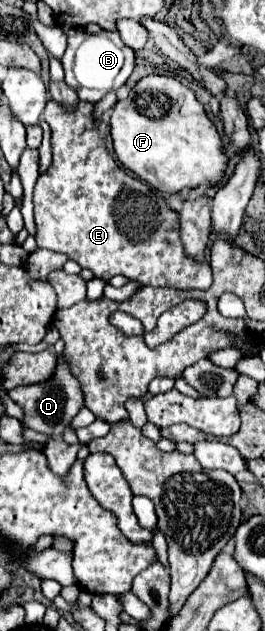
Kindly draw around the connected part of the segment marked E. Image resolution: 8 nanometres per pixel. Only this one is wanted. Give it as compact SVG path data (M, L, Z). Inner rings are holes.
M49 101L43 111L43 119L53 131L53 163L49 171L37 179L33 195L37 247L67 255L81 267L91 269L93 275L101 277L103 281L109 281L115 275L125 275L127 279L141 281L151 287L173 287L181 291L209 289L213 283L211 267L207 263L197 265L185 257L177 233L177 213L167 207L161 193L153 191L141 179L131 177L115 163L115 159L107 153L105 143L97 135L97 123L91 119L91 113L93 105L81 101L71 113L63 111L55 101Z

